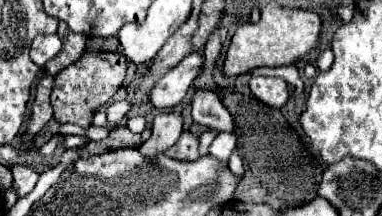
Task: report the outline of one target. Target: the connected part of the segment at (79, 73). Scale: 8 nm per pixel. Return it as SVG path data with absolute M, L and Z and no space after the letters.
M84 52L74 64L66 66L60 74L54 76L54 88L52 88L52 108L54 108L54 120L60 124L78 124L80 128L90 128L94 112L98 106L110 102L114 94L124 86L128 60L126 56L118 52Z

